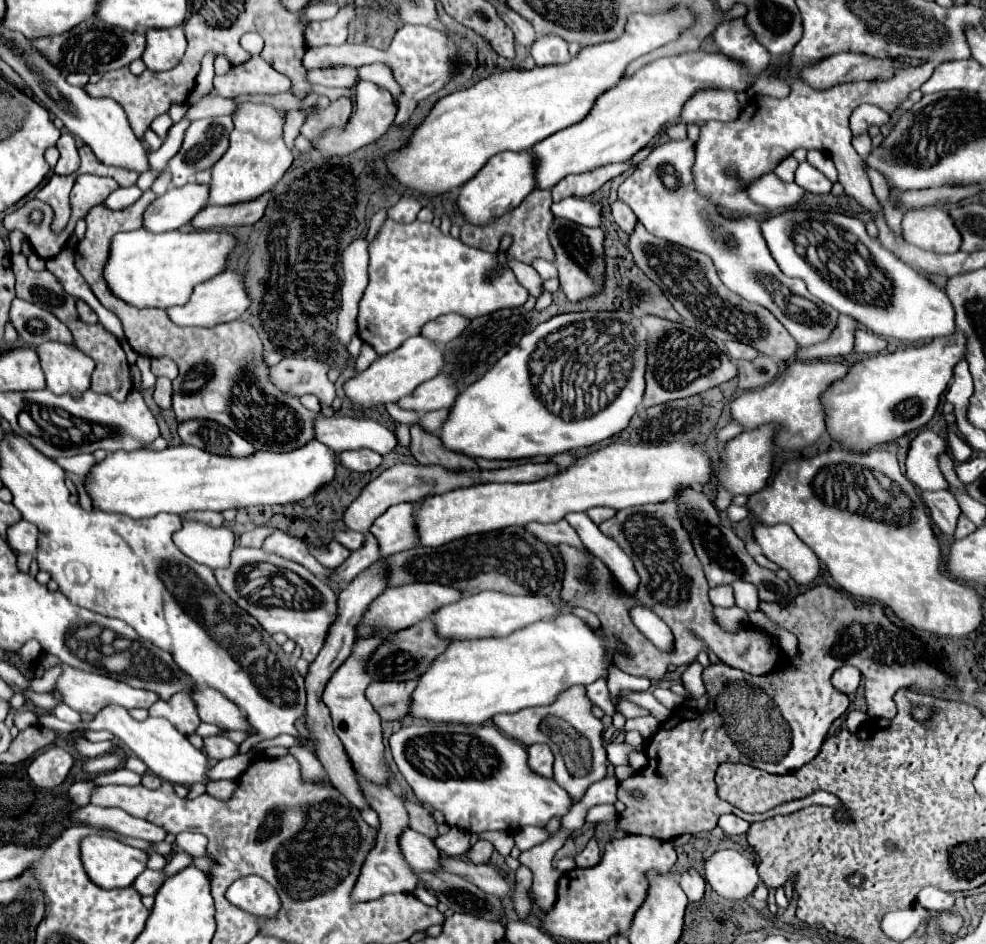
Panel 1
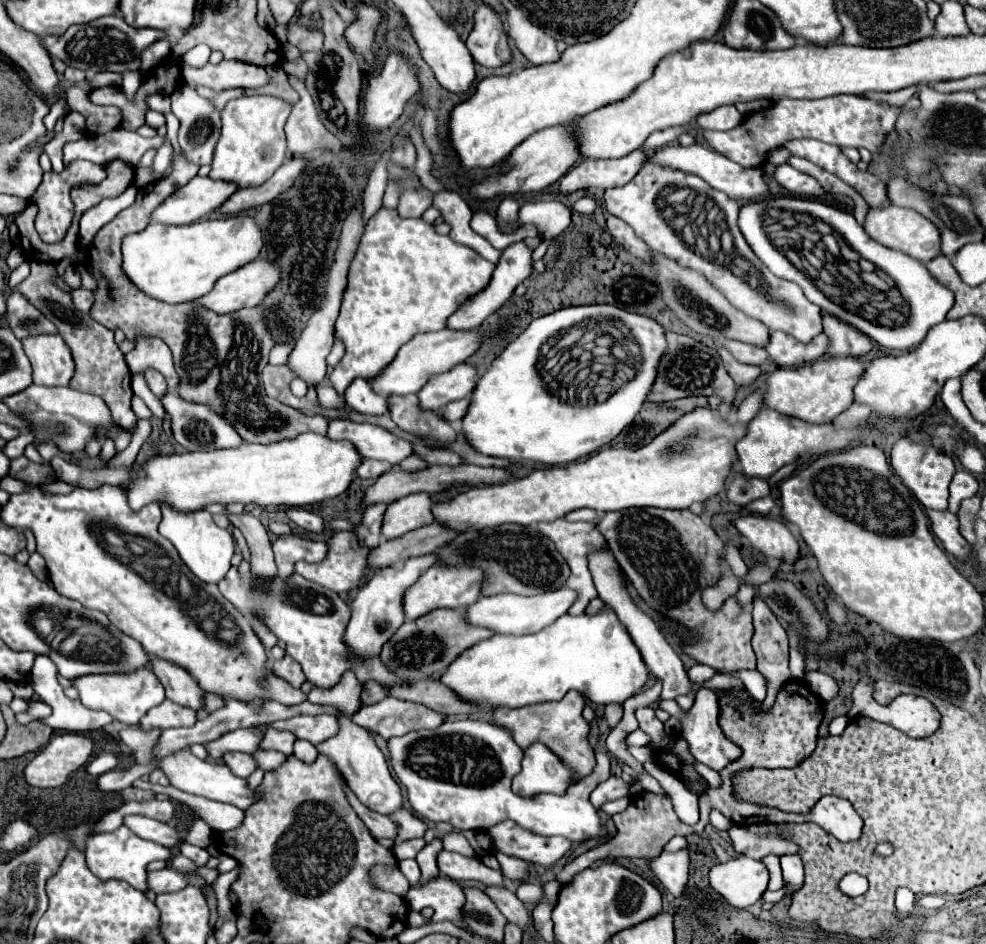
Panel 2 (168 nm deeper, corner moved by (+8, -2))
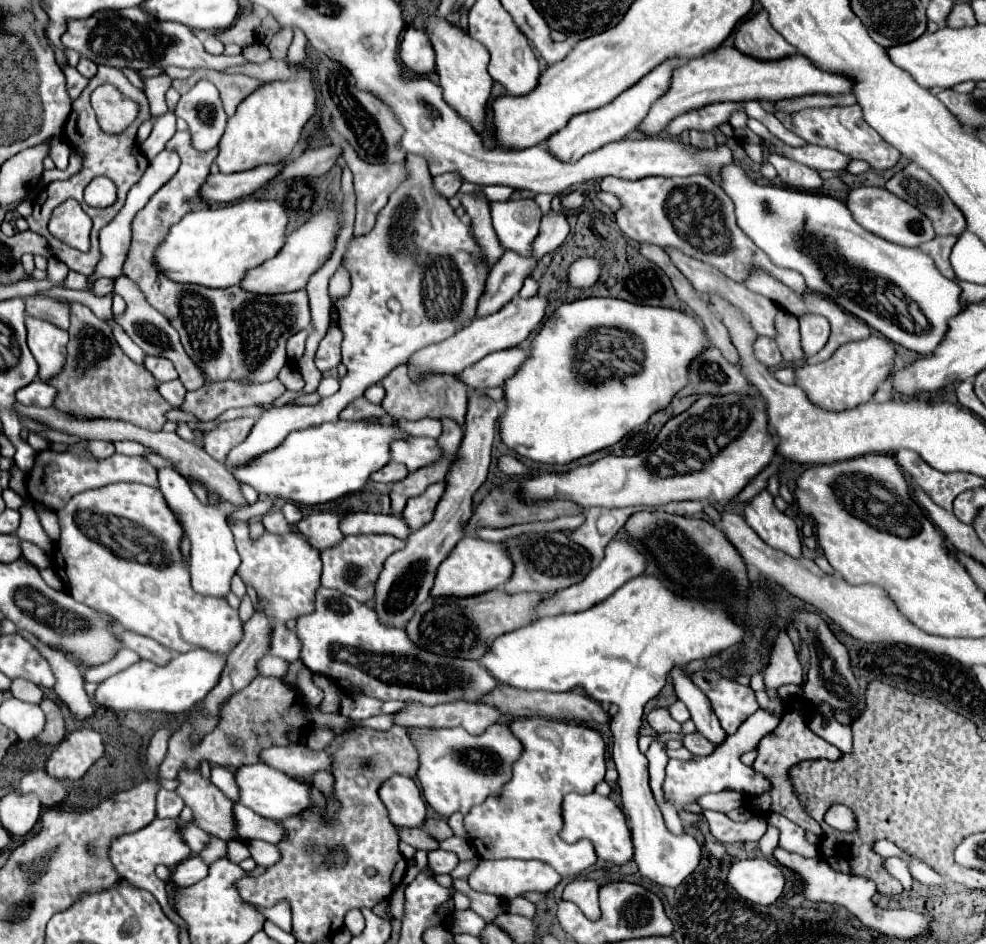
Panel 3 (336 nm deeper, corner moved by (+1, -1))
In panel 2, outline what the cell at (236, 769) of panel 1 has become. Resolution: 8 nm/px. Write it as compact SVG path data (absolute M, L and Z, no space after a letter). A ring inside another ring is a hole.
M268 727L260 749L276 749L276 751L282 751L282 753L292 753L296 739L298 737L292 731L280 731L280 729Z

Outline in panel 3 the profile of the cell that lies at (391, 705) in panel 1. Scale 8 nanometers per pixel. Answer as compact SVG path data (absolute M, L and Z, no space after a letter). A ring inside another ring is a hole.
M499 684L491 694L487 694L479 704L495 706L501 714L509 714L515 718L531 718L531 716L541 716L541 718L575 718L577 722L609 722L609 714L601 708L599 702L577 694L577 692L563 692L563 694L551 694L551 692L527 692L511 686Z

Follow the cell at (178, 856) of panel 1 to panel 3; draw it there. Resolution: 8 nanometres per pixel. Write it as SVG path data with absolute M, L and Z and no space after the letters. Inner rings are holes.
M229 840L227 842L227 858L231 862L235 862L235 864L239 864L243 858L247 858L247 856L251 856L249 854L249 848L247 848L247 844L245 842L237 842L237 840Z

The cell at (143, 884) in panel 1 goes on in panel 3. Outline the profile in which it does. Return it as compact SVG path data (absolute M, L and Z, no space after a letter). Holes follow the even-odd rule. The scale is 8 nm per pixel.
M189 856L187 860L183 860L177 868L173 868L171 880L183 888L183 886L191 886L197 884L199 880L203 880L207 876L207 864L201 862L199 856Z

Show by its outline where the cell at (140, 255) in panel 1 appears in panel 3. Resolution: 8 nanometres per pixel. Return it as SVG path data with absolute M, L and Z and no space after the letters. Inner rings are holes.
M241 200L231 206L223 208L207 208L199 212L189 212L181 218L179 224L173 224L169 234L165 234L163 242L155 248L155 262L153 266L167 274L167 278L173 278L175 282L183 284L199 284L209 288L227 288L239 284L249 268L255 268L263 264L265 260L273 258L281 246L285 244L285 226L287 226L287 214L285 210L271 200Z

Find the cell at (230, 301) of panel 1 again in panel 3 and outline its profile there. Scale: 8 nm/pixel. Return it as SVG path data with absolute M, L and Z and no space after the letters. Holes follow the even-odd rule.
M329 208L321 210L319 214L315 214L309 222L305 222L299 230L295 230L287 238L285 246L279 250L279 254L275 258L269 258L261 266L251 268L245 274L245 278L241 280L243 290L247 290L251 294L285 294L285 292L295 292L295 290L305 288L309 276L331 254L337 230L339 230L339 212L329 210Z

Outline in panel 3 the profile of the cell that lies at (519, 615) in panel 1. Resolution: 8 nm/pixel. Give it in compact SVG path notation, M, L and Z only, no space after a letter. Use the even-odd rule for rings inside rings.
M611 540L605 548L605 558L587 574L587 578L575 586L569 586L567 590L559 590L553 596L545 596L537 606L535 606L535 618L549 618L555 614L573 614L573 612L583 612L607 596L611 596L617 588L621 588L625 582L631 578L639 576L645 568L643 556L635 550L631 540Z

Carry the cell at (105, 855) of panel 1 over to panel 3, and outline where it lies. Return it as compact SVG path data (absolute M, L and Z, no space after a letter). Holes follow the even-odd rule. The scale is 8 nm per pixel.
M155 818L151 824L147 824L145 828L133 832L133 834L123 834L123 836L115 836L111 840L111 848L109 848L109 858L111 858L111 864L115 866L115 872L129 880L131 884L143 888L143 890L149 890L157 902L161 904L161 908L165 910L165 914L179 926L185 926L183 920L179 920L177 912L171 908L171 904L167 902L167 890L165 890L165 882L157 878L155 874L155 866L157 864L165 864L167 868L173 868L177 866L179 862L183 862L185 858L191 856L191 850L187 848L187 844L179 838L177 834L177 828L179 828L179 818L177 820L159 820Z

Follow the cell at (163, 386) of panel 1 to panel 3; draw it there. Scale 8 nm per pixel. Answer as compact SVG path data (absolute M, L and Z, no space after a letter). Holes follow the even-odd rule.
M147 356L145 358L145 368L155 376L157 382L169 382L177 378L177 372L173 364L167 358L157 358L157 356Z

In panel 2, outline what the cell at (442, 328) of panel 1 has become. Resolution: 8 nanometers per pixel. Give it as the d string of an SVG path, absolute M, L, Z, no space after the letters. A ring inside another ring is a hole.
M518 241L510 247L506 247L500 255L500 261L496 263L496 269L492 273L492 279L488 283L488 287L484 287L484 291L472 295L450 319L448 319L448 327L450 329L474 329L478 327L488 315L492 315L496 309L500 309L510 295L514 293L514 289L532 273L532 249L524 245L524 241Z

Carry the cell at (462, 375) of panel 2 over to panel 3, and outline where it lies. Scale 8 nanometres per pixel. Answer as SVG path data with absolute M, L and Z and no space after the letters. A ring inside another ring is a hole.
M521 348L493 352L479 360L475 366L463 370L463 374L459 374L459 380L471 390L503 386L503 382L515 374L515 370L523 364L525 358L527 354Z

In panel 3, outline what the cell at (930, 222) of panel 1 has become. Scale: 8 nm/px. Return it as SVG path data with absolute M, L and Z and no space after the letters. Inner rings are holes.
M855 188L849 192L849 200L847 200L847 208L851 210L853 218L857 224L861 224L865 230L893 242L899 246L909 246L909 248L917 248L923 242L929 242L931 238L935 238L935 230L931 226L931 220L921 214L915 206L903 202L901 198L897 198L895 194L891 194L885 188Z

